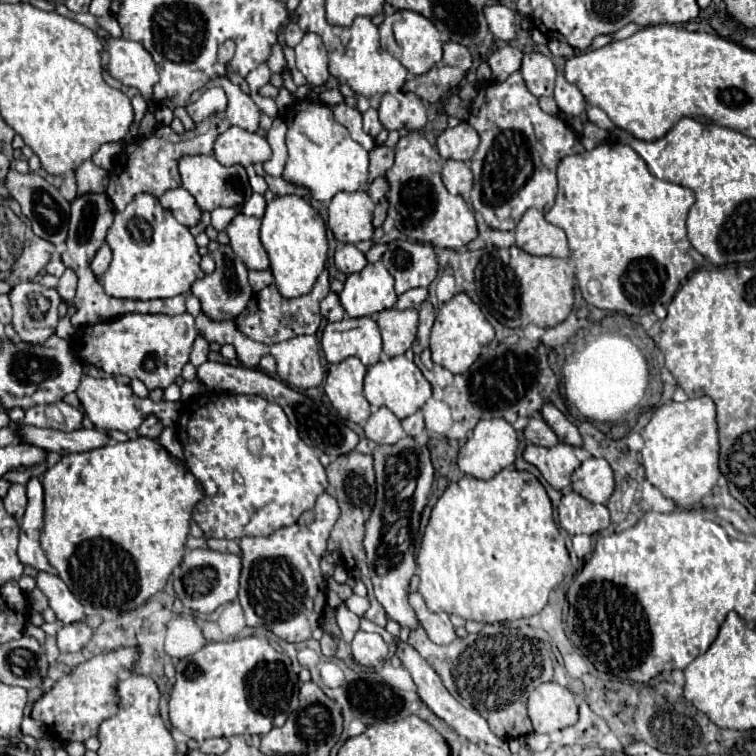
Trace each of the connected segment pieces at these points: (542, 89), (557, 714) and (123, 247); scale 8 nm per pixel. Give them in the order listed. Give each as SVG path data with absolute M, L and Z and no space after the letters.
M530 52L524 54L522 58L522 78L526 82L526 88L534 96L552 96L554 92L554 78L556 78L556 68L552 60L540 52Z
M544 682L528 698L528 716L534 732L542 734L572 726L578 720L576 696L556 682Z
M138 194L124 212L116 212L106 244L112 250L112 262L102 276L102 286L114 298L172 298L190 292L192 282L204 276L194 236L152 194Z

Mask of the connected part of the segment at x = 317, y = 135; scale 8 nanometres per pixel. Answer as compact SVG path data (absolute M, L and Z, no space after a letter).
M308 104L286 118L288 162L284 180L304 186L314 194L314 200L330 202L338 192L356 192L368 188L368 152L350 138L348 130L338 124L332 110L324 104Z

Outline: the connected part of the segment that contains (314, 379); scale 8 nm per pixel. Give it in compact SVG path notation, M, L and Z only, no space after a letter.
M296 336L273 344L268 354L276 358L277 375L288 386L306 390L321 385L324 368L314 336Z

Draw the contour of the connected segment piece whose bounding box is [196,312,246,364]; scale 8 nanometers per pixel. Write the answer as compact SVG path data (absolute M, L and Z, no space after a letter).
M204 312L196 316L196 328L202 338L208 342L218 342L222 344L232 344L238 352L238 360L246 364L246 336L236 328L234 320L212 320Z

